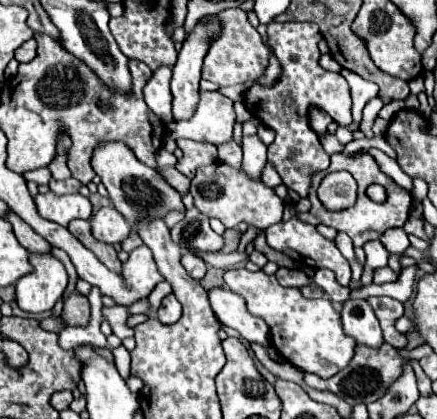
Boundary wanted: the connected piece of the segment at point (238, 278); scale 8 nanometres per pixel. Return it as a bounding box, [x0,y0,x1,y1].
[224,267,356,379]

